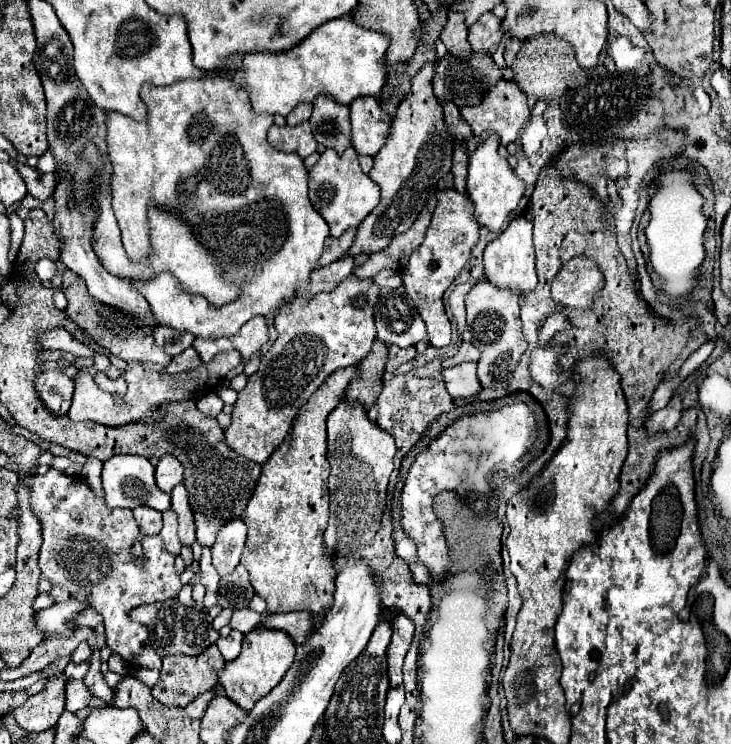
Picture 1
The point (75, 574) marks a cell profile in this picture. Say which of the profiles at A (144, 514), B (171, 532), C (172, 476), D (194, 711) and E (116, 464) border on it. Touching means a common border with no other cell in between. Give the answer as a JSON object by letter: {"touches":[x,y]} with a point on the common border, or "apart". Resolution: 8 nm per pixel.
{"A":{"touches":[139,527]},"B":{"touches":[164,547]},"C":"apart","D":"apart","E":{"touches":[116,507]}}

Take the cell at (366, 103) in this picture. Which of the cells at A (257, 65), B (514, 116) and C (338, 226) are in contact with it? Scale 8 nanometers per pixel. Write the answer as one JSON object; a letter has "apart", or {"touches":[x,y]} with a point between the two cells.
{"A":{"touches":[365,95]},"B":"apart","C":{"touches":[355,150]}}

